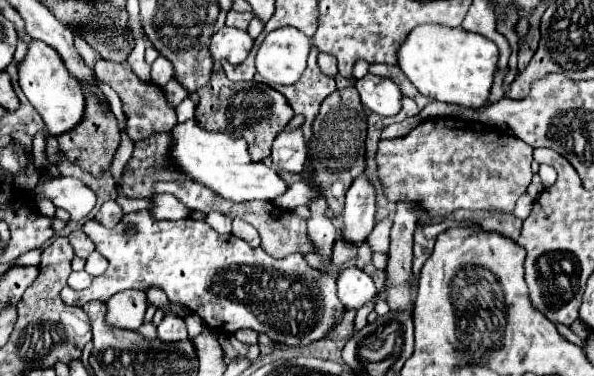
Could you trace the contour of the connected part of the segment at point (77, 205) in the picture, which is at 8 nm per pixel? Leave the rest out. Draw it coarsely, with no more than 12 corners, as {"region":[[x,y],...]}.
{"region":[[78,178],[48,180],[32,192],[82,222],[96,194]]}

